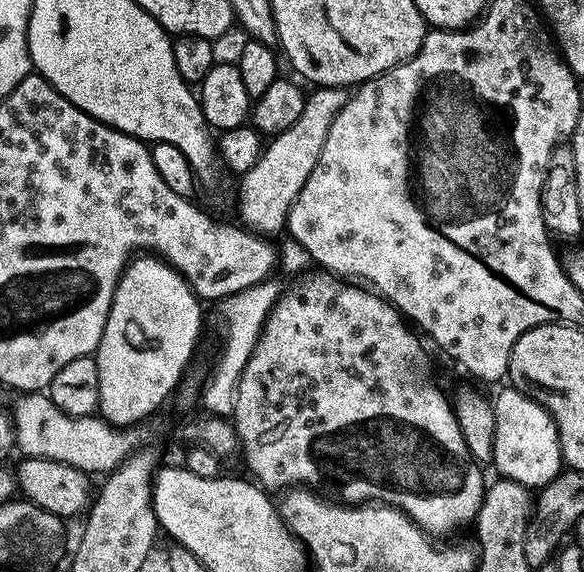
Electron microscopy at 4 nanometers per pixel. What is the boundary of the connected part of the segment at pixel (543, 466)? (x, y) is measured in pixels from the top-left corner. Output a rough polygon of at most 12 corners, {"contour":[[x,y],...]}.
{"contour":[[502,390],[493,467],[544,489],[564,470],[556,422],[533,396]]}

